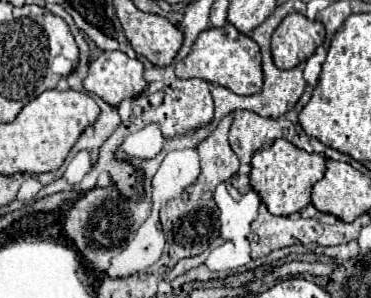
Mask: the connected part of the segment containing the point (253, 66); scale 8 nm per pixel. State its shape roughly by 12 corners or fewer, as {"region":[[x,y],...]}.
{"region":[[235,26],[201,32],[177,78],[249,96],[261,90],[259,46]]}

